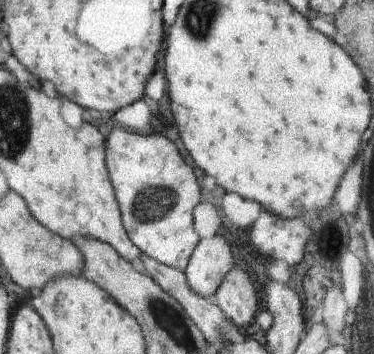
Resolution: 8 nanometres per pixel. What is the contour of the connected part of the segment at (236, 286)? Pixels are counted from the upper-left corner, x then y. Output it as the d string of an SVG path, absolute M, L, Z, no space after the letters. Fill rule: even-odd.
M232 267L224 275L213 294L213 301L222 309L238 330L245 330L254 323L256 312L256 291L248 274L239 267Z

